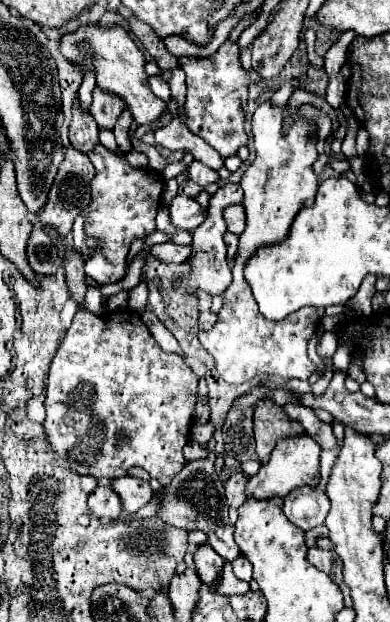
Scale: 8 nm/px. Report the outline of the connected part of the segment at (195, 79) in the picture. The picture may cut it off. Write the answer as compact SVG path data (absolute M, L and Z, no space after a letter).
M226 40L216 54L208 58L178 58L180 68L186 72L186 104L184 116L186 126L192 134L204 138L212 148L220 152L222 158L234 156L240 146L248 144L248 134L244 130L244 118L248 110L248 88L260 78L254 70L244 70L240 62L238 42Z

